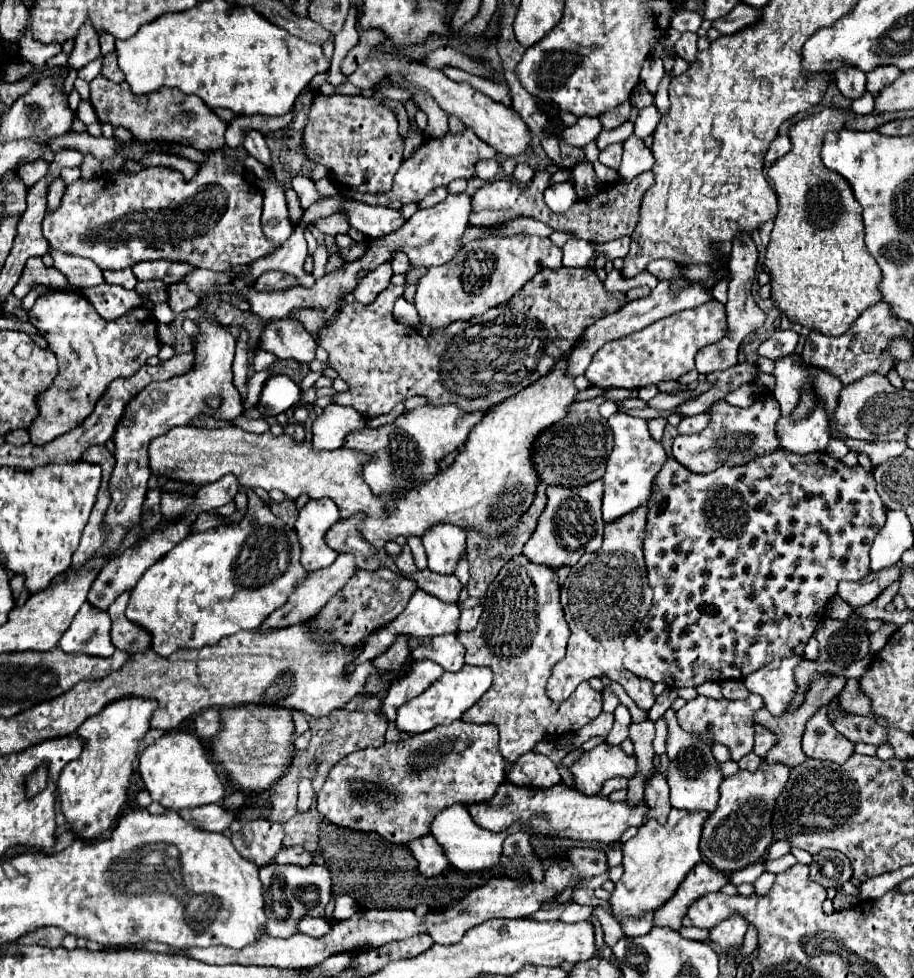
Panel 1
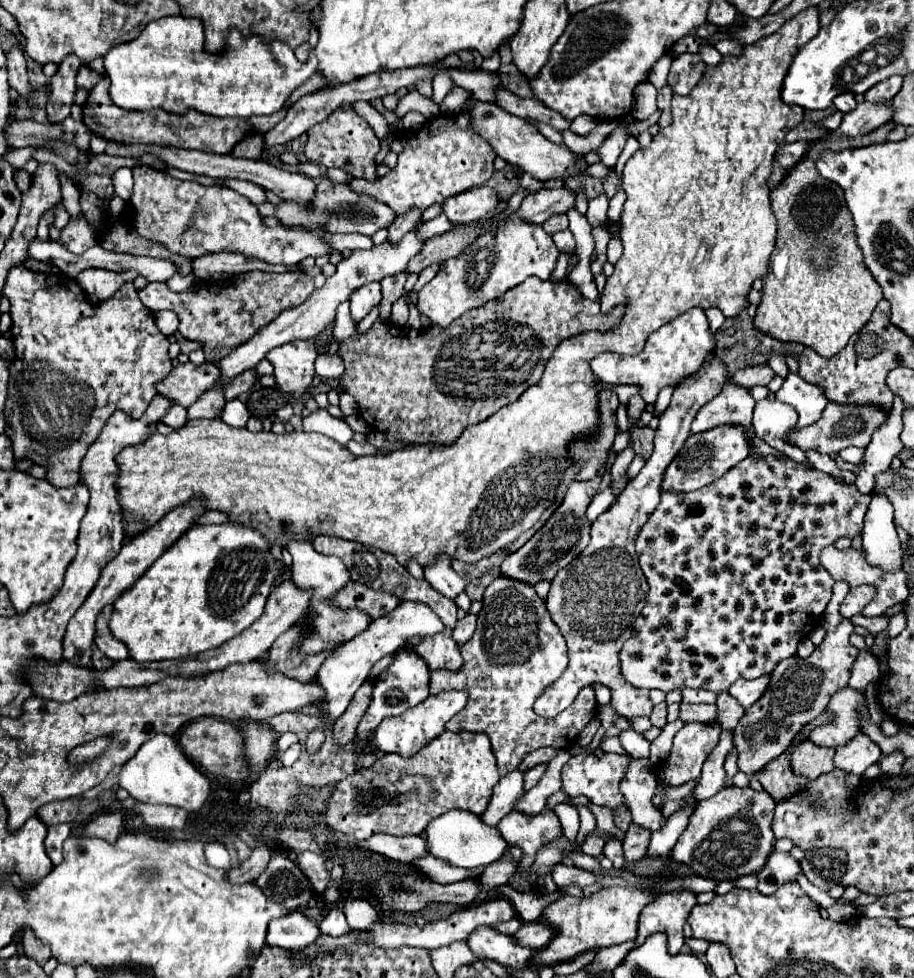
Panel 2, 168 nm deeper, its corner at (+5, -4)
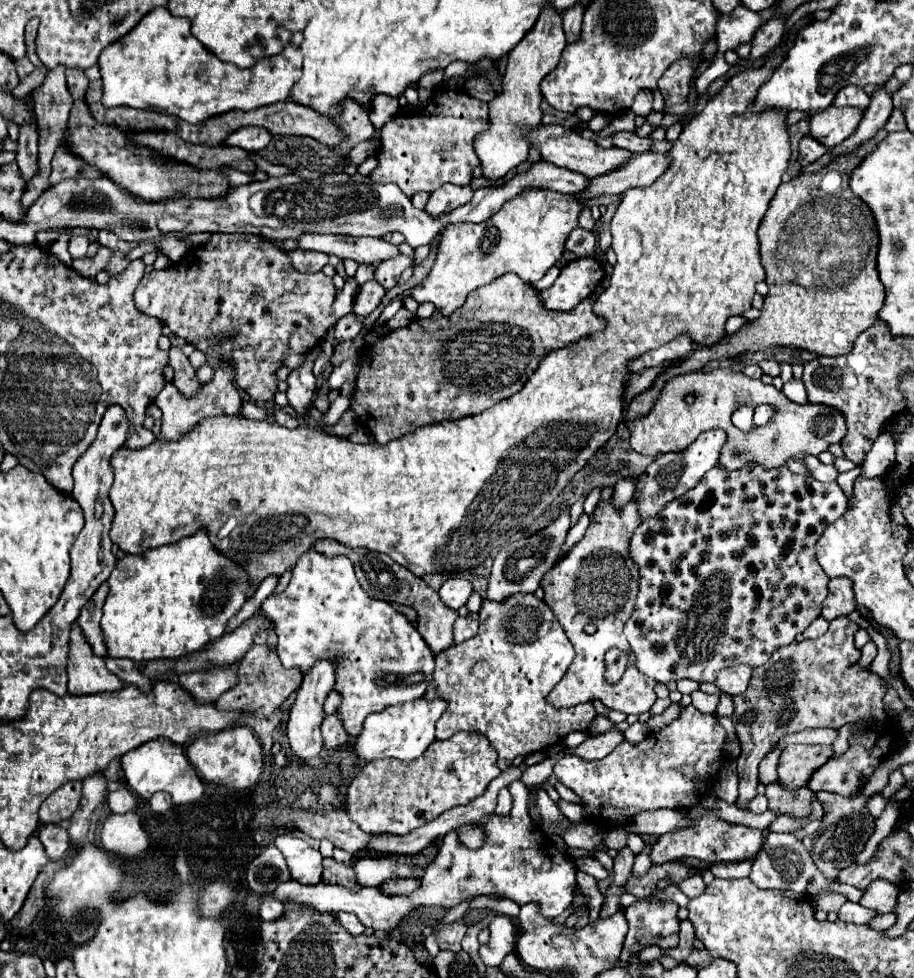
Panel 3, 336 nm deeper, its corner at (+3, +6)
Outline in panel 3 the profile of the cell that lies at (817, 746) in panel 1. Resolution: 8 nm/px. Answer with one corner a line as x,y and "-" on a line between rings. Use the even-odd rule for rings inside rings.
793,744
781,752
779,760
779,782
791,790
801,788
809,782
809,776
821,764
825,764
833,756
831,746
805,746
805,744

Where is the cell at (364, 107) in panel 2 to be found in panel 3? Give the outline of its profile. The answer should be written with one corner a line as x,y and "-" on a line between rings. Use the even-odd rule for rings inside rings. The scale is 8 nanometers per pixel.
435,90
425,108
413,114
393,116
381,128
379,164
371,172
371,178
381,184
397,184
409,198
417,192
431,194
445,182
469,184
473,180
473,170
481,164
473,152
473,140
477,132
485,132
485,128
489,128
487,102
459,90

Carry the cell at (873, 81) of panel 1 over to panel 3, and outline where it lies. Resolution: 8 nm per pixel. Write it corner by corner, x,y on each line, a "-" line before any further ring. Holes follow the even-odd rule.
881,84
881,88
877,88
873,94
871,94
871,104
869,108
865,110
865,116
857,128
857,132
847,138
843,144
835,146
833,150
829,150
825,156
821,156
821,160
809,164
807,168
803,168
801,172
817,172
821,170
831,158
839,156
839,154
845,154
845,152
851,152
857,144
869,140
869,136
873,136
877,130
881,130
885,126
885,122
889,120
893,112
893,104
891,104
891,94
887,92
887,84

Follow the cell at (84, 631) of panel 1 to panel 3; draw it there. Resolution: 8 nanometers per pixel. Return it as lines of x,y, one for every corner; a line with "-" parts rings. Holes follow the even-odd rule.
109,656
109,658
105,658
105,664
107,664
107,670
113,672
115,676
119,676
125,684
135,684
143,692
149,692
153,688
153,682
137,670
137,662

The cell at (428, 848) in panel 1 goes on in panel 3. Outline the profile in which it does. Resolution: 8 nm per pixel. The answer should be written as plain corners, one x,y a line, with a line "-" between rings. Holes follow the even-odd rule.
297,810
291,814
291,820
293,820
295,828
305,832
307,836
317,838
317,840
327,838
335,844
335,848
343,848
343,850
351,852
353,856
357,852
365,850
369,846
369,842
373,838
377,838
377,834
361,832
361,828
357,828
357,824
343,810
327,812
321,816

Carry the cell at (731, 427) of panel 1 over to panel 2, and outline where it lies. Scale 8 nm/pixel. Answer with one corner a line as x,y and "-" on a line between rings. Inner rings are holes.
719,426
715,430
707,430
701,434
693,434
687,438
685,446
679,450
679,454
671,460
663,474
663,492
677,492
687,494
693,490
699,490
707,486
709,482
721,478
729,468
733,468
737,462
747,458
751,450
747,450
747,434
739,426

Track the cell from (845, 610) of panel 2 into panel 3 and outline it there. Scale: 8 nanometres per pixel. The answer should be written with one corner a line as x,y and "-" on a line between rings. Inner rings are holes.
831,578
829,582
829,596
823,602
821,616
825,620
833,620
837,616
849,614
857,608
853,600
853,582
849,578

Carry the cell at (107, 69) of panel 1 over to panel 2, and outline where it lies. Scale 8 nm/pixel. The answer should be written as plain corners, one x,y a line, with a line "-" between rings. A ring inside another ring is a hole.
81,66
79,68
79,72
77,72
77,86
79,88
83,88
83,90
91,90
99,80
101,80
103,76
99,76
99,74
95,74
93,70
89,70
87,66

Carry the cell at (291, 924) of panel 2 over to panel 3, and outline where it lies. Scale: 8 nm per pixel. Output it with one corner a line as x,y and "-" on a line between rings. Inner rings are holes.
263,898
261,906
259,906
259,916
269,922
269,920
279,920
281,918
281,912
283,912
283,902
279,900
271,900
271,898

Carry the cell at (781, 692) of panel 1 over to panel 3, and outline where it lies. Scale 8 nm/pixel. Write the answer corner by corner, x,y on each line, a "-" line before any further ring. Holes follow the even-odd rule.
733,666
733,668
725,668
717,674
715,684
731,694
731,696
739,696
741,692
745,692
745,688
749,686
749,680
753,676
753,668
749,666

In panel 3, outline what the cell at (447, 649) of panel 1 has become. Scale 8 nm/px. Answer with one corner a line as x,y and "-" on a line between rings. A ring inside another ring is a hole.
317,540
313,548
321,554
327,554
327,556
337,556
337,554
347,556
355,566
355,574
357,574
357,580
359,580
361,588
369,596
373,596
377,600
385,600
385,602
395,600
399,604
413,606
419,614
417,630
419,630
419,634
423,636
423,640
427,642
427,646
431,648
433,654
439,654
439,652
447,650
453,644
453,622
459,616
457,610
445,606
443,600
439,598
437,590
427,586
423,578
413,576
407,568
393,562
391,556
385,556
385,554
379,554
379,552
369,552
369,548
349,548
345,544
337,544
335,540

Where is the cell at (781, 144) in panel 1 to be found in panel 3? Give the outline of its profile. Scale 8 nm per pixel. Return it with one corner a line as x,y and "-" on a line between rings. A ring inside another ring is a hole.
809,134
803,136
799,142
799,164
801,164
801,168
819,160
825,152
827,152
827,148
821,142
813,140
813,136
809,136

